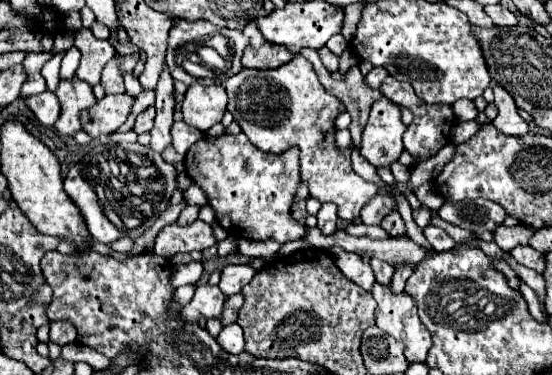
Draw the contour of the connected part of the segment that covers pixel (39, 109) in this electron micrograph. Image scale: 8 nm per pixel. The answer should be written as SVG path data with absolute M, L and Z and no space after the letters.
M44 91L44 93L38 93L38 95L28 95L28 97L24 97L24 101L42 125L52 127L54 121L58 119L60 105L58 105L58 97L54 93Z

